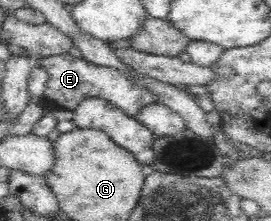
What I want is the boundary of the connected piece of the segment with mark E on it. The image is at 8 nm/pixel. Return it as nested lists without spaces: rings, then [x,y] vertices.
[[[70,53],[39,59],[36,67],[40,65],[49,76],[44,96],[49,98],[51,105],[61,106],[65,110],[73,111],[83,100],[99,98],[110,103],[114,108],[124,111],[124,114],[136,118],[144,106],[148,106],[150,102],[158,99],[144,87],[132,83],[122,73],[112,68],[96,66],[96,64],[89,63],[84,58],[74,57]]]

